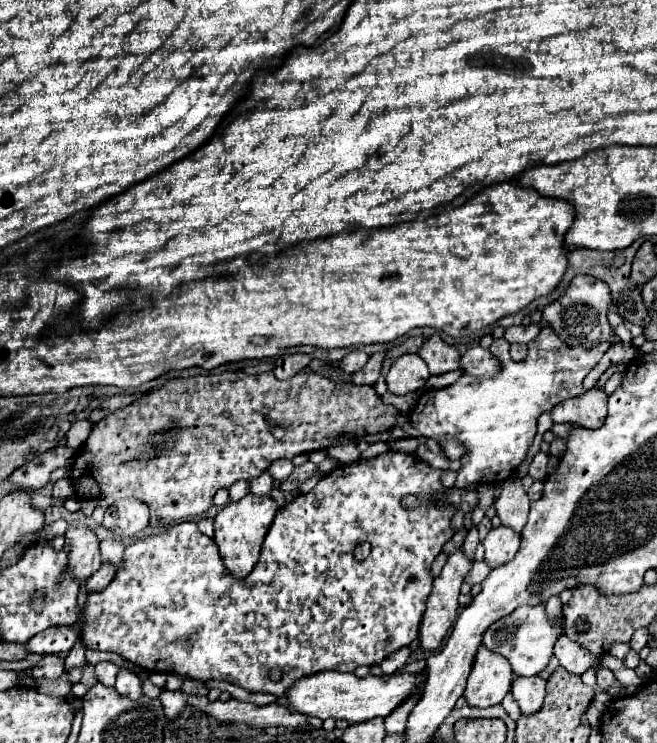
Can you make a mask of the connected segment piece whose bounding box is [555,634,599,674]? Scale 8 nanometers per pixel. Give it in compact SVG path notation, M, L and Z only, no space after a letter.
M561 634L555 642L555 656L565 670L575 674L583 674L589 666L599 664L599 658L591 658L591 654L585 648L571 642L565 634Z

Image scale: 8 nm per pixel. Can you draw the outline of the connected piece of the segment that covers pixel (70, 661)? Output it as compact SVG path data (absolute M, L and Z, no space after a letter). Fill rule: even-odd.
M77 640L65 658L65 668L83 666L85 664L85 650L87 650L87 646L83 646L83 642Z

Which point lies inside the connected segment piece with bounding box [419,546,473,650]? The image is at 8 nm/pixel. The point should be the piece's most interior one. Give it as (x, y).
(441, 613)

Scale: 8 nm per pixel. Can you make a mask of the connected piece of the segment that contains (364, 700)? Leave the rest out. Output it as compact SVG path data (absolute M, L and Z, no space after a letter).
M327 670L323 674L313 674L309 678L299 678L291 690L287 690L285 698L291 710L305 714L305 716L317 716L321 720L335 718L335 720L347 720L349 724L365 722L371 718L385 718L391 714L393 708L397 708L407 696L411 696L411 690L419 684L419 674L391 674L391 676L373 676L367 674L365 678L357 678L355 674L341 674L335 670Z

